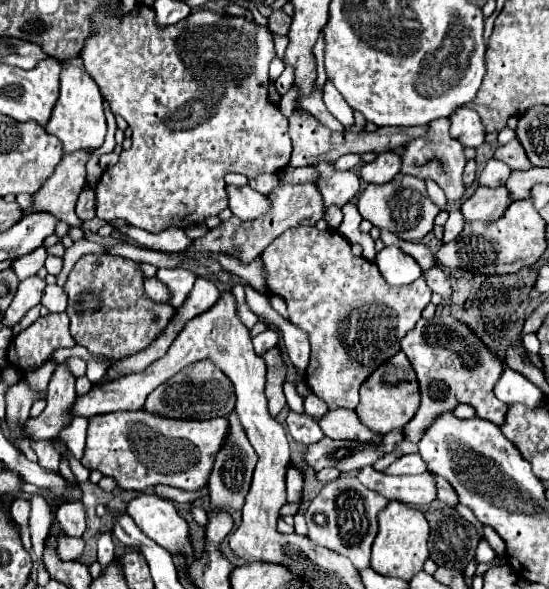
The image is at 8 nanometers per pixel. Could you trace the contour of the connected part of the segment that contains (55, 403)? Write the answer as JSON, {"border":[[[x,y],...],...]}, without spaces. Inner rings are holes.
{"border":[[[59,365],[47,389],[47,407],[39,417],[27,421],[25,435],[33,439],[41,439],[41,435],[59,437],[73,421],[71,405],[75,405],[75,397],[75,377],[65,365]]]}

